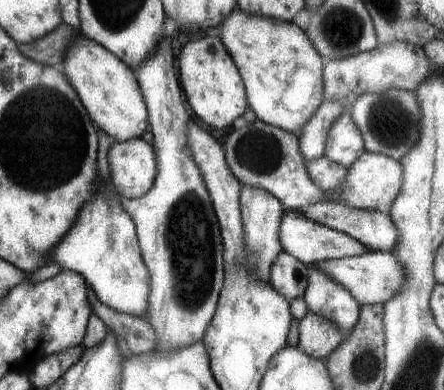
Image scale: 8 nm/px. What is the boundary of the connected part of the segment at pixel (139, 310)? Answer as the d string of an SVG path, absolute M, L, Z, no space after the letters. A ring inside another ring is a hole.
M99 175L96 179L96 185L98 186L98 194L92 197L91 201L85 203L84 208L77 213L71 228L57 243L53 254L50 253L46 257L46 264L55 263L65 271L80 274L93 290L94 296L111 310L145 319L150 287L149 273L140 255L134 222L127 216L119 202L109 194L109 188L102 185Z

